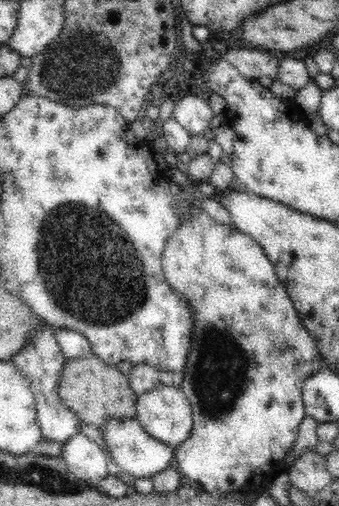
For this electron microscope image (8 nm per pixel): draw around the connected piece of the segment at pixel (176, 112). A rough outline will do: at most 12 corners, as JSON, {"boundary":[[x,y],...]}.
{"boundary":[[176,97],[172,118],[192,136],[209,135],[208,99]]}

